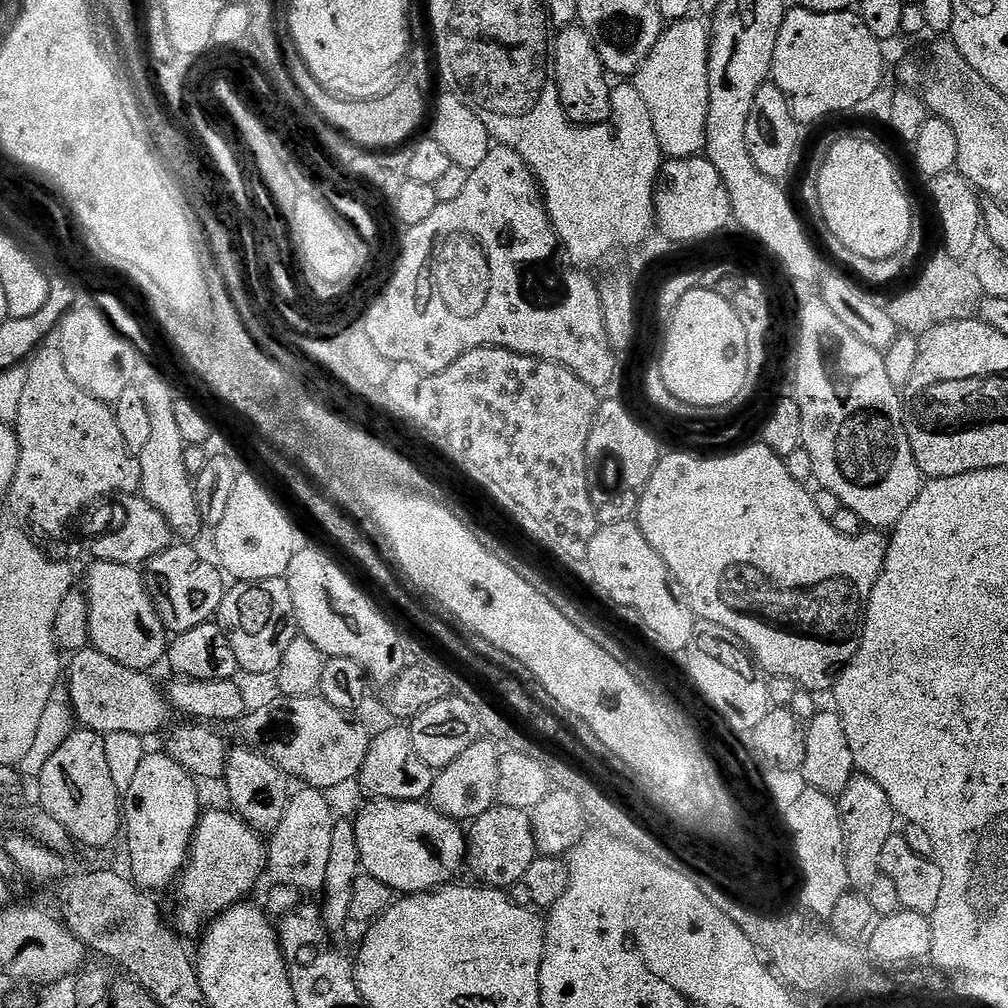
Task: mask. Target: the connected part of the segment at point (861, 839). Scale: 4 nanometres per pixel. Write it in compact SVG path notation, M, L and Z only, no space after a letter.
M853 774L846 790L838 797L840 821L844 831L844 857L849 885L856 890L867 890L874 886L880 874L880 857L886 841L898 828L898 817L886 790L874 782L874 778Z

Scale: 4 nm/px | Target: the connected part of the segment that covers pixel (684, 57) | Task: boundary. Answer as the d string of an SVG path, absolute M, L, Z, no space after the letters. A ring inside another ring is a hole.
M689 18L673 21L654 46L650 58L632 78L632 83L646 101L654 121L661 153L667 159L699 155L705 146L706 118L709 117L709 42L707 25Z

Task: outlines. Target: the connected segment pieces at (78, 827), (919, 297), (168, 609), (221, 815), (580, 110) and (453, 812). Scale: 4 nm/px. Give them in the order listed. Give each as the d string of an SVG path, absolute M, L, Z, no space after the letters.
M86 727L74 730L58 750L54 750L50 762L42 766L39 807L50 818L62 822L73 841L84 848L104 848L112 844L122 832L122 788L110 774L110 762L106 762L104 736Z
M943 250L937 252L937 256L929 258L924 273L905 292L900 292L892 301L887 301L890 318L894 318L901 333L923 334L934 326L970 320L979 313L980 301L985 297L980 281L981 273L967 268L964 265L967 263L959 256L951 256Z
M180 542L180 545L177 543L157 554L156 557L147 562L144 572L144 584L148 587L148 593L152 596L154 606L158 610L165 628L172 634L194 630L194 626L209 623L219 613L220 603L226 591L225 573L211 559L209 559L210 561L203 560L194 549L187 548L184 544L187 543Z
M225 810L225 812L208 812L205 811L201 815L200 821L196 824L196 829L192 835L192 844L188 848L188 858L184 862L183 868L180 869L180 875L175 881L174 889L176 888L176 924L174 920L174 928L181 937L189 938L188 936L193 936L193 938L199 937L203 933L205 927L212 923L217 916L221 916L228 908L234 907L236 904L241 903L245 899L244 896L256 883L259 882L260 876L265 875L266 872L266 844L262 839L261 833L258 833L252 829L245 820L240 819L235 812L231 810Z
M579 26L563 29L554 40L556 85L564 112L577 126L607 124L614 116L614 92L608 88L609 73L587 30Z
M491 739L476 740L470 750L458 754L450 766L439 769L432 777L430 793L431 807L457 822L471 822L478 819L486 810L497 807L498 766L502 752Z

